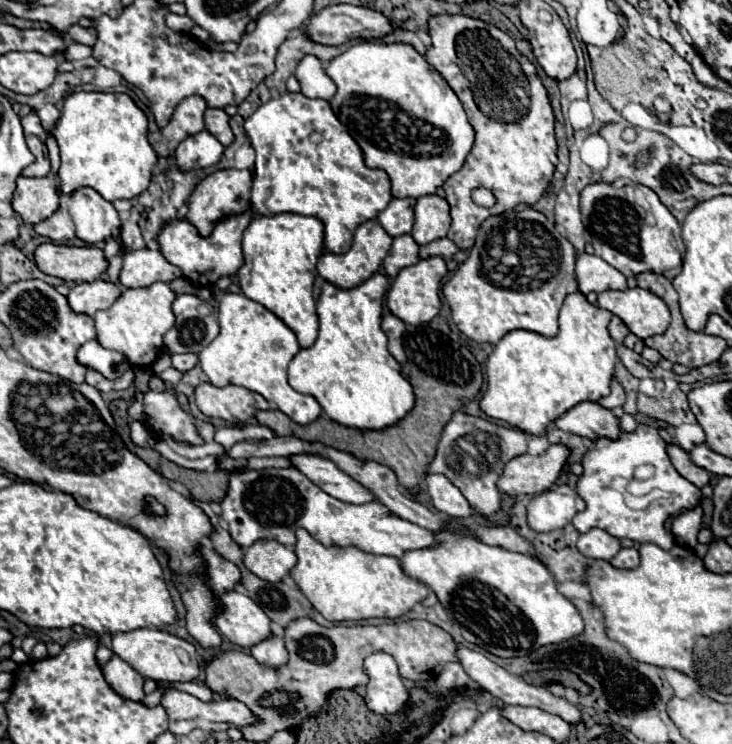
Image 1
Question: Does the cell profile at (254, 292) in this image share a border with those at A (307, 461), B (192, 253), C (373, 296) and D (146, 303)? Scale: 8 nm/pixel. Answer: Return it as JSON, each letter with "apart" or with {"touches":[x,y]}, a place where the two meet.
{"A":"apart","B":{"touches":[241,245]},"C":{"touches":[317,327]},"D":"apart"}

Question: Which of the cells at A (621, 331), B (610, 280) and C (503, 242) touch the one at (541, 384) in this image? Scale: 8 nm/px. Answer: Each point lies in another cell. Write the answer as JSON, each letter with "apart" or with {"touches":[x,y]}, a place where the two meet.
{"A":{"touches":[608,331]},"B":{"touches":[580,291]},"C":{"touches":[535,331]}}

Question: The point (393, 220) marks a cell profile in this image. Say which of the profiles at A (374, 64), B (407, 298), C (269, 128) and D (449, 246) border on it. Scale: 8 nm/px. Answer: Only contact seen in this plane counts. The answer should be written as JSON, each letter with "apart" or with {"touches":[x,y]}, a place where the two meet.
{"A":{"touches":[404,197]},"B":"apart","C":{"touches":[384,208]},"D":"apart"}

